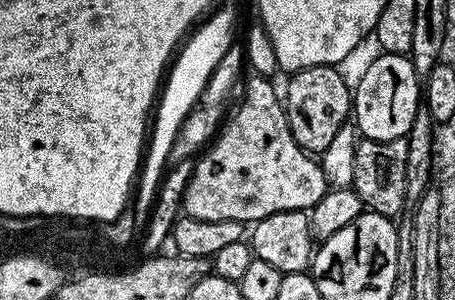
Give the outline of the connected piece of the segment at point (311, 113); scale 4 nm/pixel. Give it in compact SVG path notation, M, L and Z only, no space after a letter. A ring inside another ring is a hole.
M322 64L312 68L302 68L294 73L287 84L285 107L289 130L297 146L308 154L321 154L333 142L337 130L348 123L353 112L353 88L338 67Z

